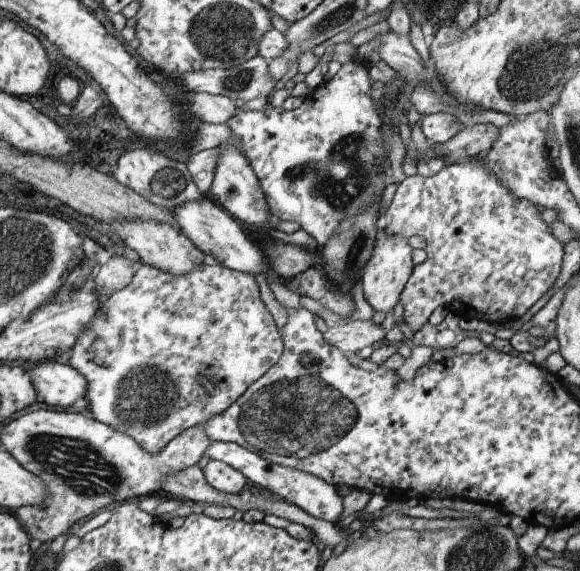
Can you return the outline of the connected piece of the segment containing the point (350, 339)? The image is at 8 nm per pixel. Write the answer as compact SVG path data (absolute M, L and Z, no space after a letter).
M372 318L370 320L348 321L342 326L328 328L323 334L330 346L336 346L341 352L355 353L386 338L382 324L375 324Z

